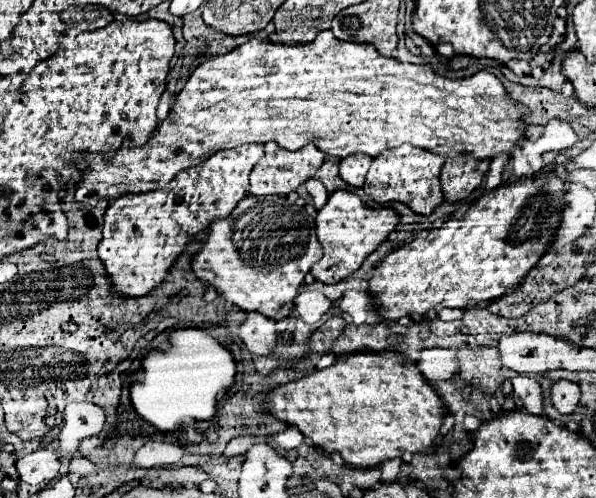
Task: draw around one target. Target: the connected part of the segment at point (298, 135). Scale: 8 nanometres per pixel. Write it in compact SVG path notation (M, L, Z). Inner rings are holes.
M321 31L313 43L305 45L275 45L271 41L249 39L227 55L203 61L191 73L189 81L175 97L175 105L167 119L143 147L133 147L125 141L111 159L89 153L83 155L89 167L83 173L75 199L83 205L97 205L97 201L113 201L127 193L155 191L165 187L179 171L203 163L211 153L233 149L243 143L275 141L281 149L289 151L313 143L323 153L339 159L353 153L377 157L385 149L411 143L443 157L469 153L479 161L491 161L503 153L511 157L517 143L525 139L527 123L523 117L527 113L529 111L513 101L501 81L489 71L479 71L467 79L447 79L433 73L429 65L411 65L383 57L373 45L339 41L331 31Z

